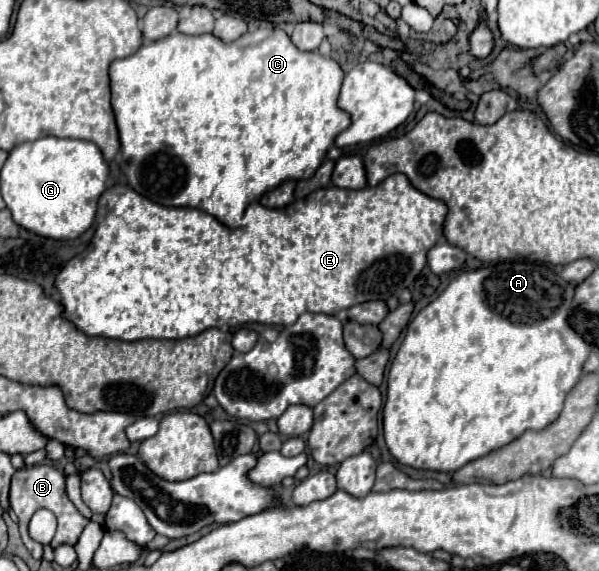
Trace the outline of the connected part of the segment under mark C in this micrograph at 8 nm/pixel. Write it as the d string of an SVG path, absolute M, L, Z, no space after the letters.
M257 28L255 32L247 32L235 42L223 42L213 34L201 34L201 36L187 36L181 32L173 32L171 36L157 40L155 44L143 44L135 54L115 60L109 68L111 76L111 104L115 110L117 126L119 126L119 136L121 136L121 154L123 154L123 172L129 180L129 186L147 196L149 200L161 204L161 206L189 206L203 210L211 216L215 216L221 224L229 228L239 228L243 226L243 214L245 208L259 200L265 190L269 192L271 188L277 188L285 180L307 180L315 174L319 164L323 162L327 150L333 146L335 138L351 124L351 116L337 106L337 96L341 82L345 78L345 72L341 66L329 58L321 56L317 50L303 52L299 50L291 38L279 28Z

